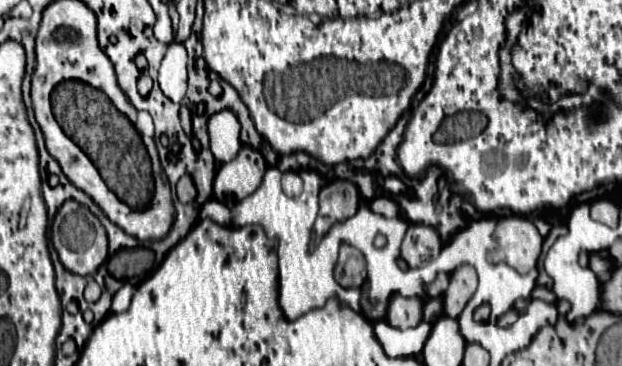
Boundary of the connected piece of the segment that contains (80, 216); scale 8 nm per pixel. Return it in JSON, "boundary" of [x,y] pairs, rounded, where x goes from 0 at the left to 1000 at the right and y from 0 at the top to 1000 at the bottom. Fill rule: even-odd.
{"boundary":[[[109,546],[90,585],[80,617],[80,656],[84,672],[93,689],[96,716],[106,738],[125,754],[151,754],[161,721],[174,705],[174,645],[158,596],[138,574],[132,557],[122,557],[119,546]]]}

